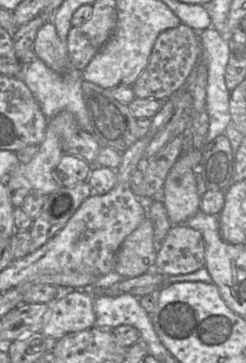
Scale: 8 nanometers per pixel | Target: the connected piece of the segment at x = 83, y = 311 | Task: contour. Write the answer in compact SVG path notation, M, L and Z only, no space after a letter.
M65 290L49 303L40 332L54 339L95 327L94 297L86 291Z

